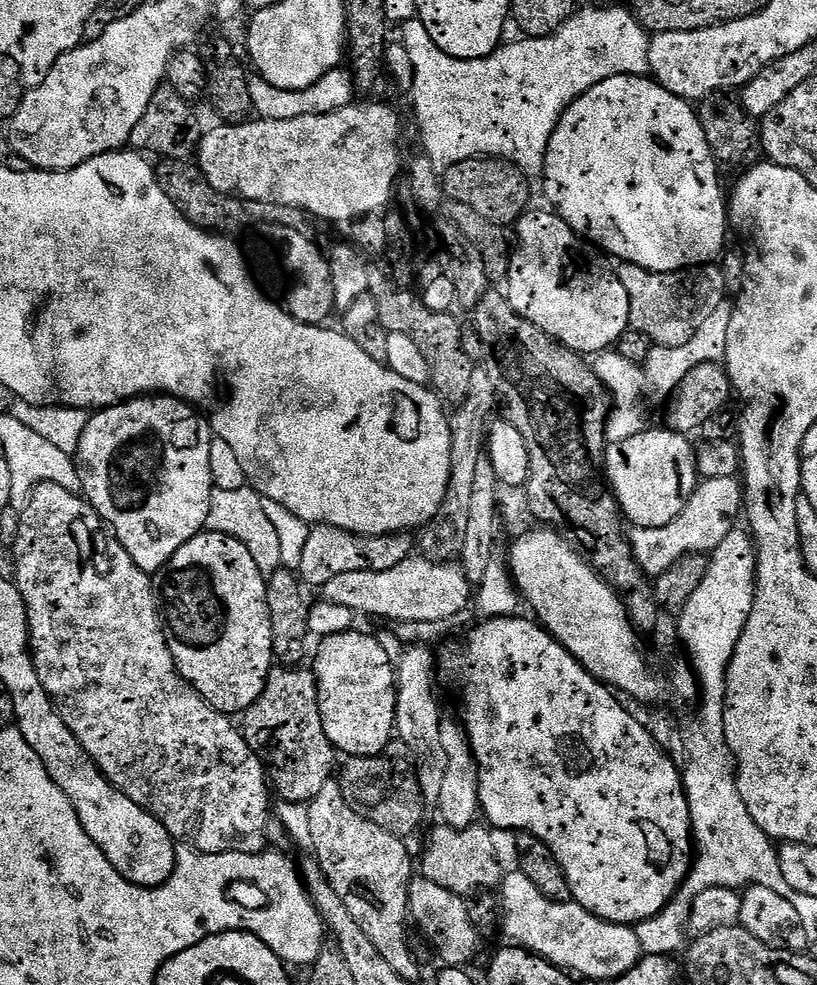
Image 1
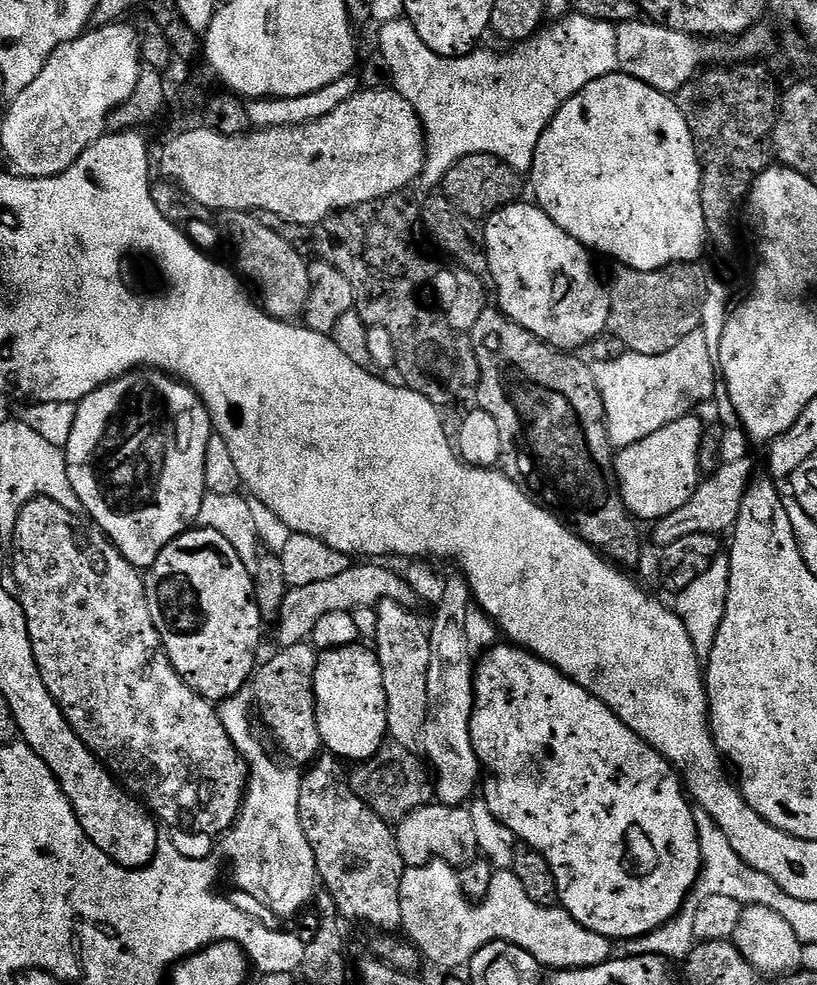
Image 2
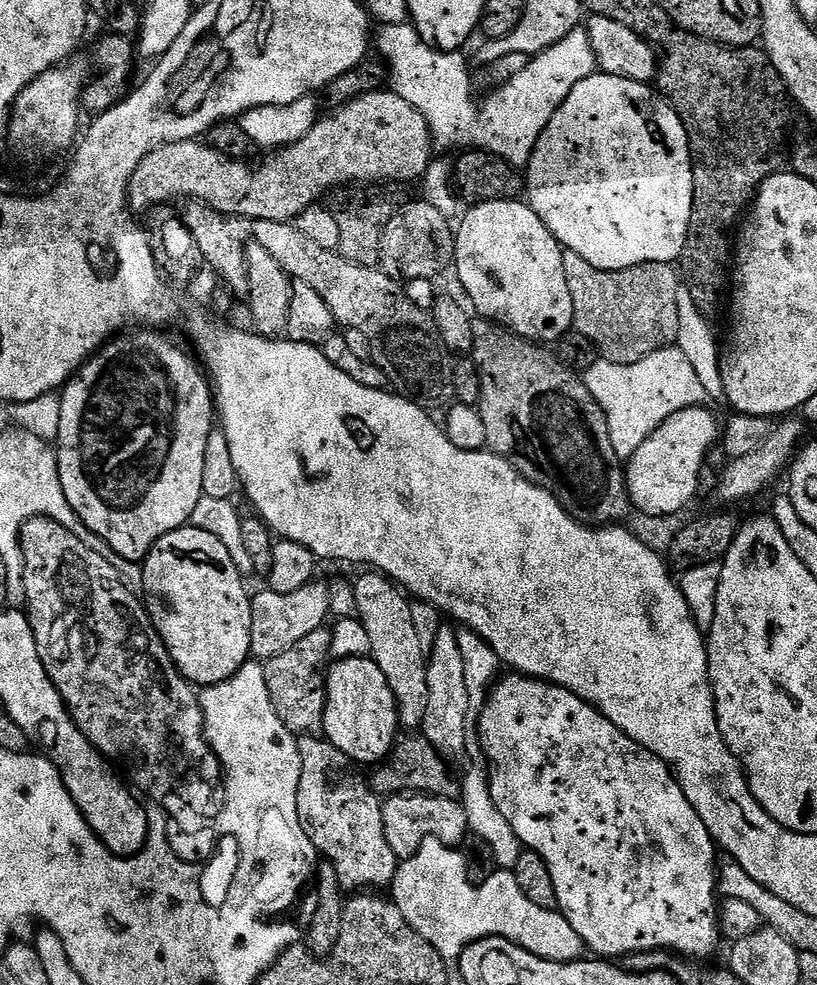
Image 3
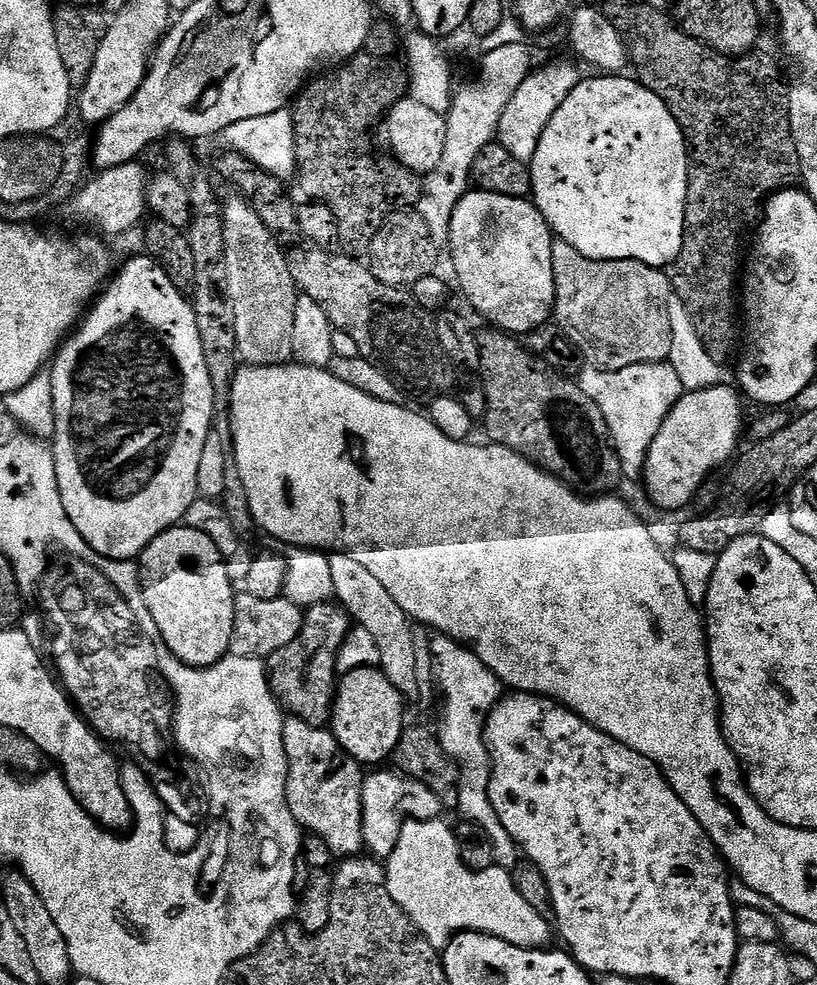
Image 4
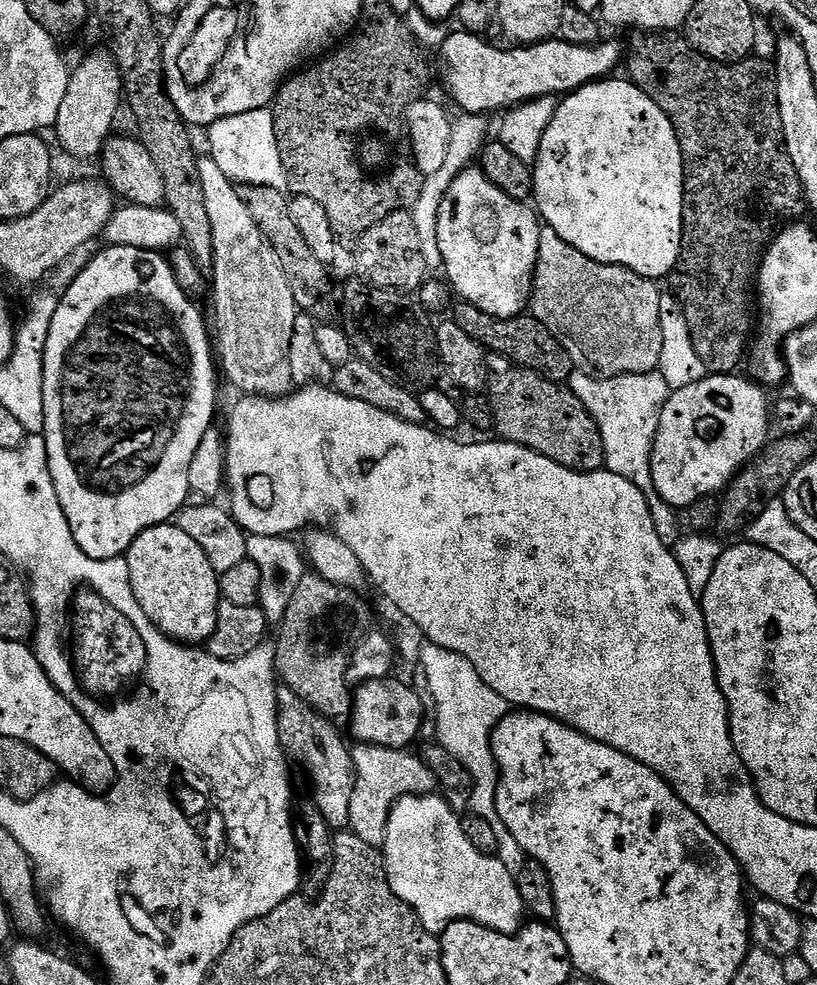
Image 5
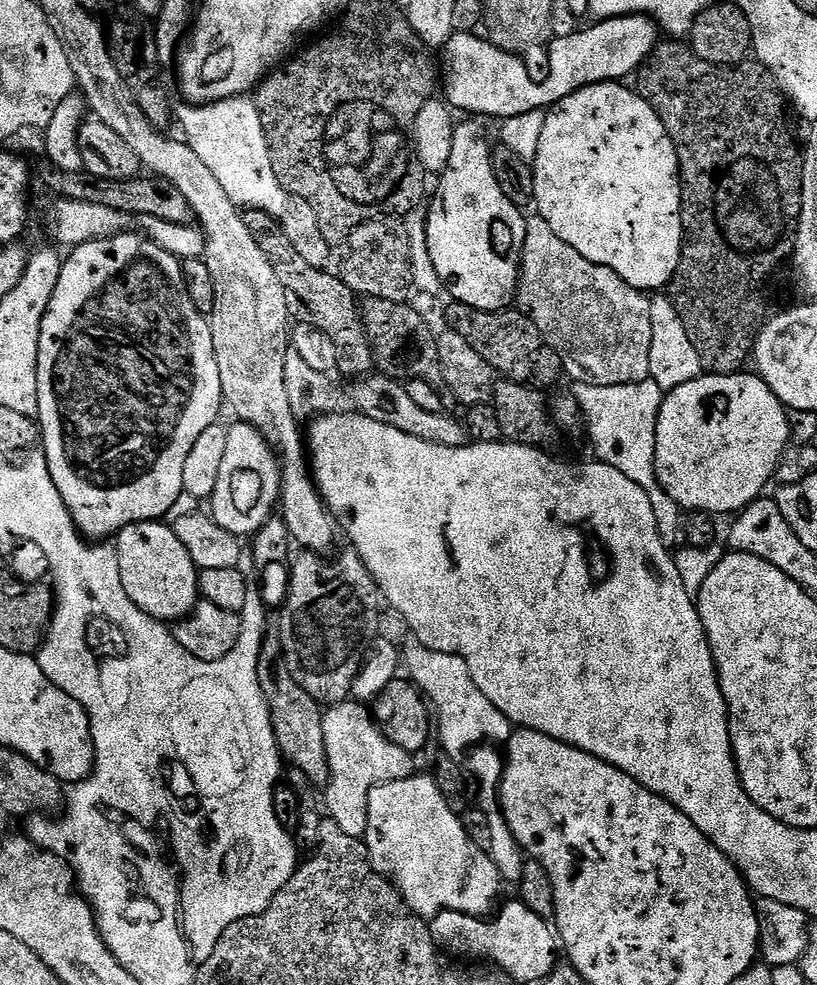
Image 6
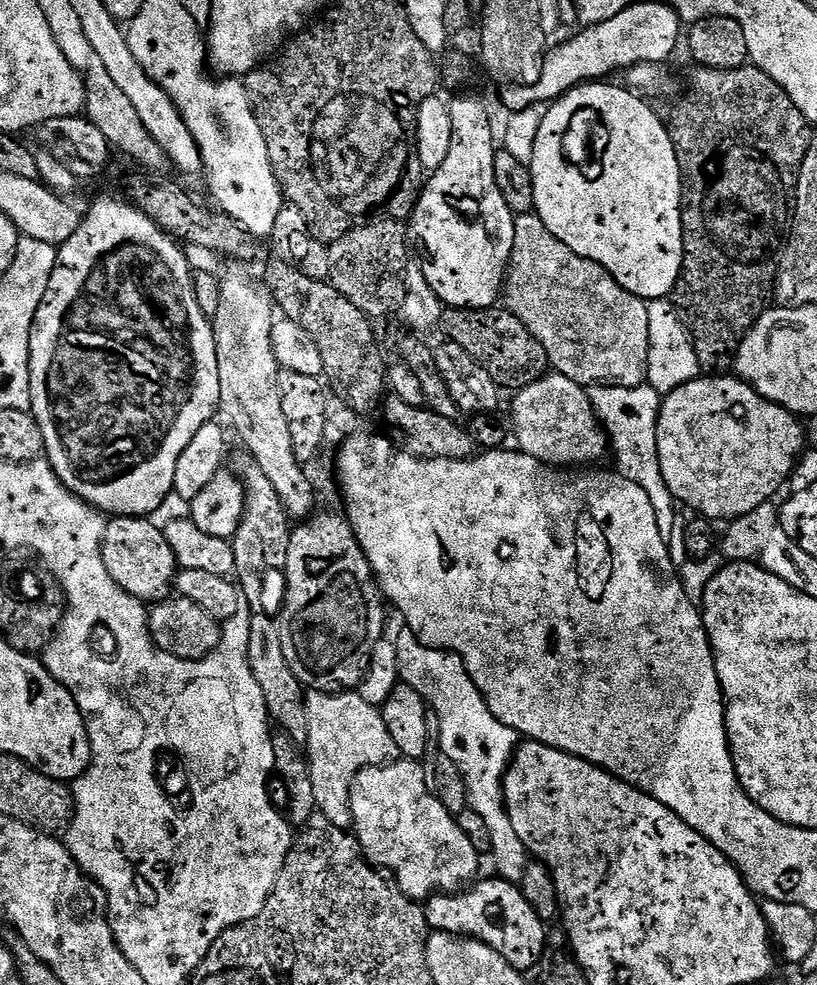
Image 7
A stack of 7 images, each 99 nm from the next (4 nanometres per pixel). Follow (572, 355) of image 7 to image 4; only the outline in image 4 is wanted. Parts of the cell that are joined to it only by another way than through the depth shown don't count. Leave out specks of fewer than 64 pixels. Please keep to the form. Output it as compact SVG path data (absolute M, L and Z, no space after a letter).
M559 238L552 241L552 261L556 287L554 324L580 353L585 365L613 372L626 366L667 361L671 346L671 294L660 273L641 267L637 260L587 260L574 246Z

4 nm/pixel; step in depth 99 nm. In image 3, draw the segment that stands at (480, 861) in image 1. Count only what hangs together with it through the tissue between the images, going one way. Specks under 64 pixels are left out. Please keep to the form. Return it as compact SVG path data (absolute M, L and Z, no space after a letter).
M405 794L387 797L382 804L382 826L386 842L390 844L390 850L394 850L397 861L409 860L427 836L438 838L438 842L449 846L460 846L470 835L466 810L459 799L447 800L437 796Z

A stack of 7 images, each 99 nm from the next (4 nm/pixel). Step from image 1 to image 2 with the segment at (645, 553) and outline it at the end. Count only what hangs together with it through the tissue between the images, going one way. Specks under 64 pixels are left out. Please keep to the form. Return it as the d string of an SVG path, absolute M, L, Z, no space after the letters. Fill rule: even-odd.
M751 459L742 462L721 464L718 471L701 479L692 489L689 498L674 514L663 516L655 521L652 536L660 546L670 542L678 542L678 538L686 538L686 534L728 534L736 527L736 519L744 501L744 491L747 490L753 479ZM725 532L725 533L724 533Z

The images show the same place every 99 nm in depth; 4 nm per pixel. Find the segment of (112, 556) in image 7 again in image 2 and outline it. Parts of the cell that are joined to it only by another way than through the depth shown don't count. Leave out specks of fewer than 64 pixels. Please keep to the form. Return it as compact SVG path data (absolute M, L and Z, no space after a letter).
M196 526L184 532L178 538L174 538L174 542L166 545L162 550L162 554L158 554L158 558L152 563L151 568L147 569L144 576L144 589L146 590L146 598L150 606L150 618L154 618L154 626L158 630L160 640L164 643L166 654L170 658L176 673L186 682L186 686L193 688L203 700L209 702L226 701L249 687L250 681L253 679L258 667L256 651L260 648L260 627L262 627L262 621L260 611L256 605L252 573L246 570L246 566L242 566L242 558L238 558L238 553L235 552L234 546L230 546L230 542L226 542L226 538L222 538L222 534L218 534L209 528Z

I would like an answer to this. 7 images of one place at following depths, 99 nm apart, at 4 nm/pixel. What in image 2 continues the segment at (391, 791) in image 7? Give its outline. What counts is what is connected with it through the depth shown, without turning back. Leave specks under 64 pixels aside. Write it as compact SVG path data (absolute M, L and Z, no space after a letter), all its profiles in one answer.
M435 858L429 864L404 869L400 891L402 928L403 931L408 931L407 939L414 945L417 953L423 959L425 956L430 963L437 964L440 968L463 969L475 952L495 940L505 940L526 950L539 964L545 964L547 968L593 968L612 959L613 941L579 924L563 907L538 906L528 897L526 890L522 890L522 882L518 882L511 870L497 870L486 898L479 902L465 898L458 886L456 874L457 869L453 865Z

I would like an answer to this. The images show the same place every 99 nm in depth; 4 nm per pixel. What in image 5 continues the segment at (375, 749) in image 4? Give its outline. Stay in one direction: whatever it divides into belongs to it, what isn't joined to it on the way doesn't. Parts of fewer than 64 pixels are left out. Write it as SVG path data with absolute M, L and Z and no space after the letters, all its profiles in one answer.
M397 678L371 680L359 685L352 698L352 732L361 744L373 744L383 748L402 748L405 750L417 743L419 728L422 726L422 707L411 683L404 684Z

